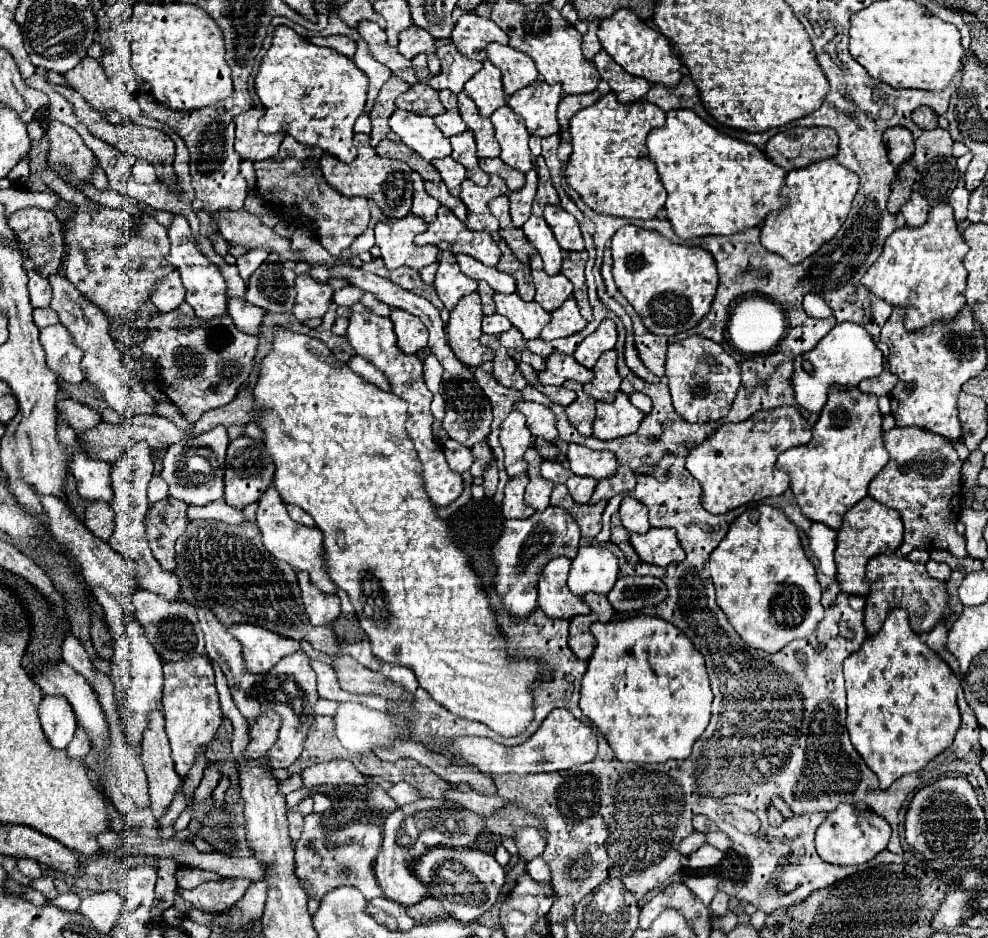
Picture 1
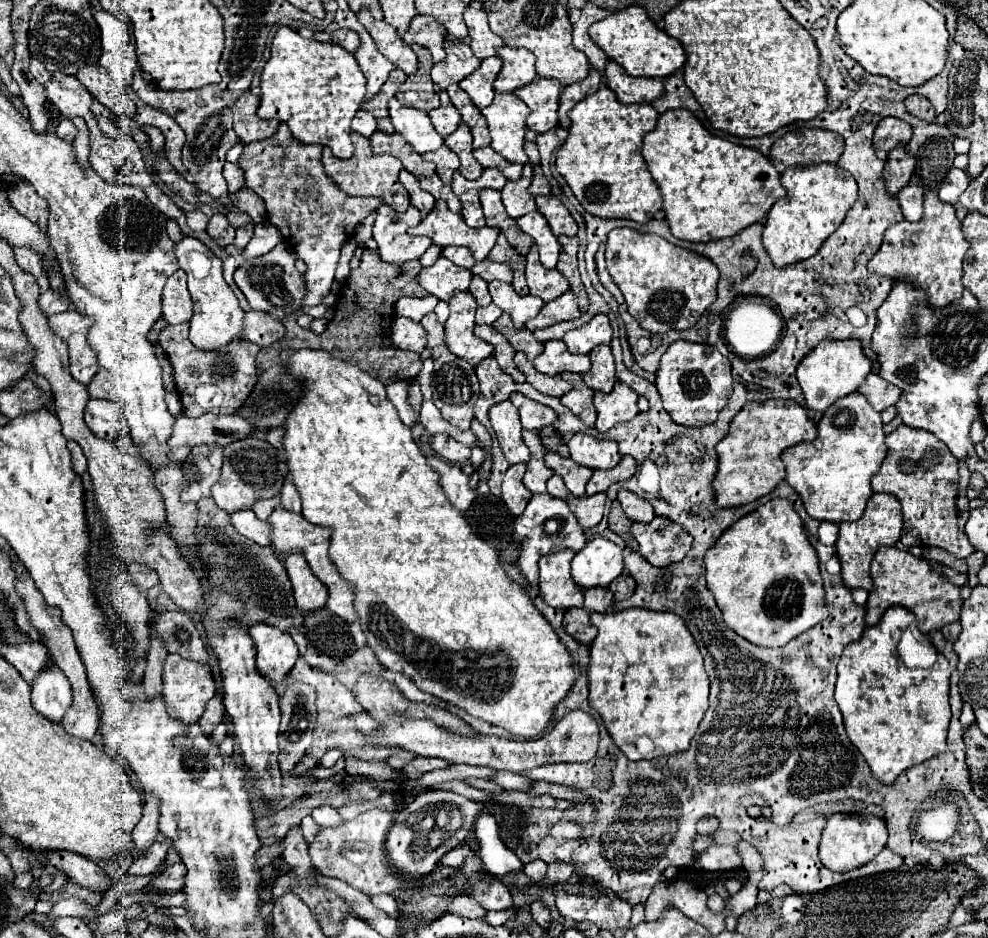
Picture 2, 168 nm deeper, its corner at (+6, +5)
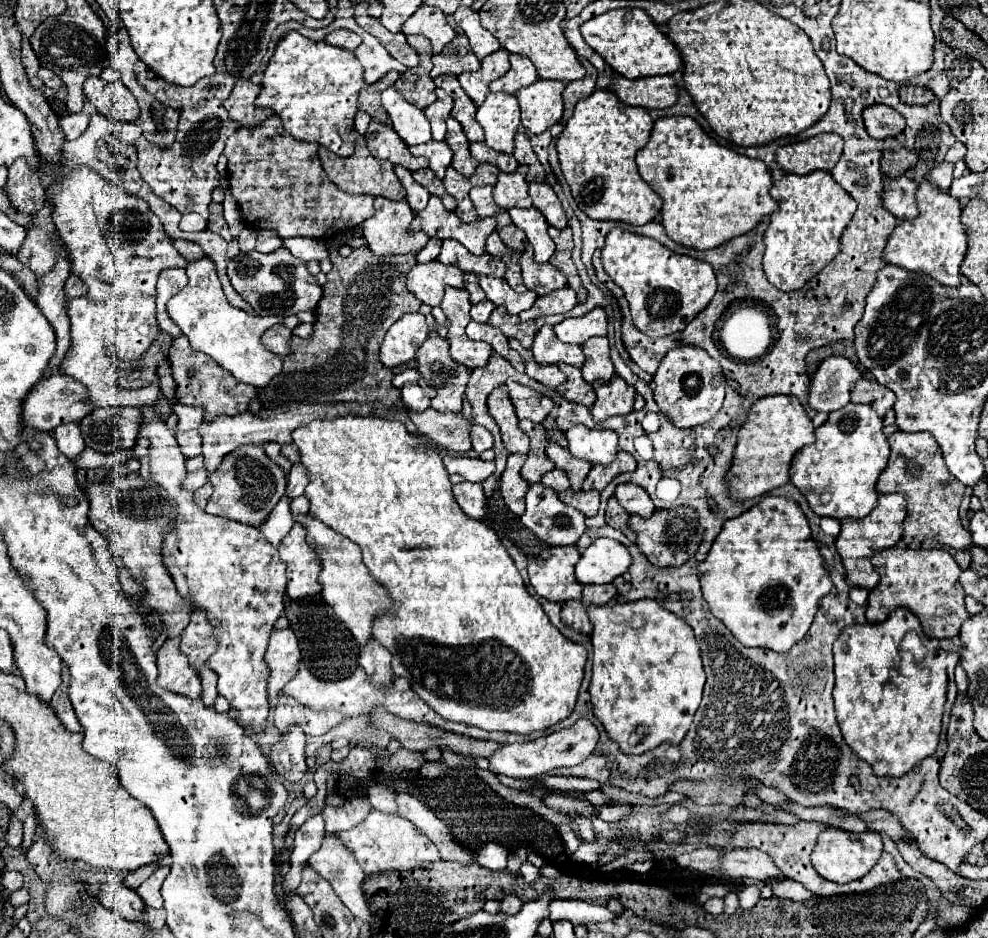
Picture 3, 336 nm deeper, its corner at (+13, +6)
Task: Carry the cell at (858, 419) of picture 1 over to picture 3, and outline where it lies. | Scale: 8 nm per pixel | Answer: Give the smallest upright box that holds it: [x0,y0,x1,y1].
[791,403,889,519]

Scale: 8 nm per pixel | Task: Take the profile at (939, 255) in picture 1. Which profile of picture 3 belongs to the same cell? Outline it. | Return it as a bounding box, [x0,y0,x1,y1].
[883,181,967,287]

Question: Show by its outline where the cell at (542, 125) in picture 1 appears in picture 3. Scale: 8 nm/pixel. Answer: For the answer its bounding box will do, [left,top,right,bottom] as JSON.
[517,79,563,133]

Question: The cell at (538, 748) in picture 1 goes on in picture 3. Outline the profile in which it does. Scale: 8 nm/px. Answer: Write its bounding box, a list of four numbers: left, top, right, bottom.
[487,719,599,779]

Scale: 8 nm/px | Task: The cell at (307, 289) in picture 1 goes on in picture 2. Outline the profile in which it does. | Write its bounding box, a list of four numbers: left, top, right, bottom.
[238,124,382,306]

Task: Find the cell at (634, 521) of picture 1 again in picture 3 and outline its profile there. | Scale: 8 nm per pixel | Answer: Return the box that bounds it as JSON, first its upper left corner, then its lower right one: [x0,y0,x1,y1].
[615,483,655,517]

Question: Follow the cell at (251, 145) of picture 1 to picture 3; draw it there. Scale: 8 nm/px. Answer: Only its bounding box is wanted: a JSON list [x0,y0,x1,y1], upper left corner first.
[223,79,273,127]

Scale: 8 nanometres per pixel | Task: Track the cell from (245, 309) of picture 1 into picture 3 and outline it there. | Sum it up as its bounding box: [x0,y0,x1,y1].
[261,325,291,357]

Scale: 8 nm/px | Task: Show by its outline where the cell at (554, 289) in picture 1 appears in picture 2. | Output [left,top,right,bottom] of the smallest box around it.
[526,244,568,302]

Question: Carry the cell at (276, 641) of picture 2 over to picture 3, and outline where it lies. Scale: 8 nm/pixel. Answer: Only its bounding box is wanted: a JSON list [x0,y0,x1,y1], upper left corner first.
[265,629,301,701]

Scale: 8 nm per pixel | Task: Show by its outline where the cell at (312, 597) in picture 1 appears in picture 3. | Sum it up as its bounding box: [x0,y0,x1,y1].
[279,525,321,599]

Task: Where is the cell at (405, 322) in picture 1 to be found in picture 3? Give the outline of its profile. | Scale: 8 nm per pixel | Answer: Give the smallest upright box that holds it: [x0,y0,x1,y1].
[381,313,427,367]

